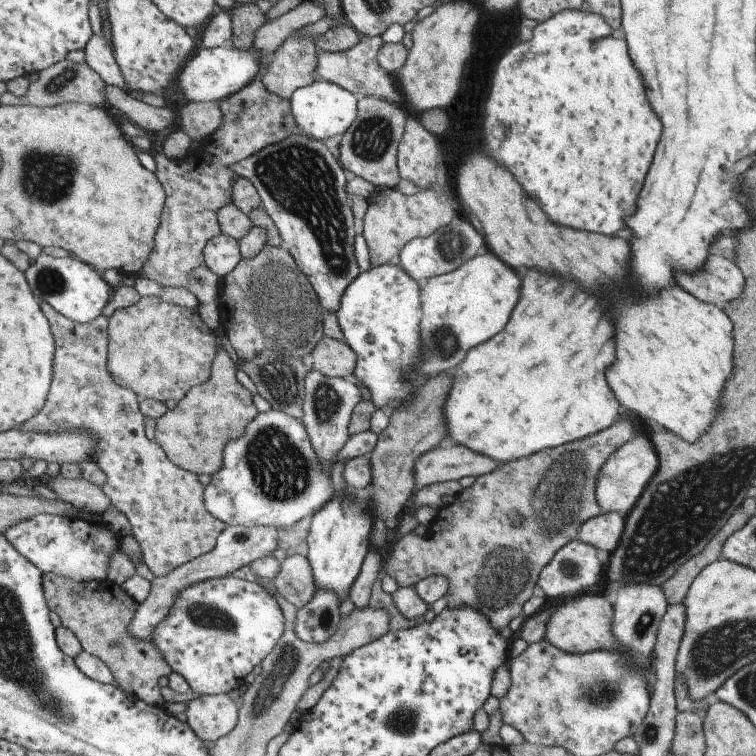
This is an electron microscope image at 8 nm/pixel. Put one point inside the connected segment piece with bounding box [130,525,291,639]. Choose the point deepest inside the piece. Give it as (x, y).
(237, 546)

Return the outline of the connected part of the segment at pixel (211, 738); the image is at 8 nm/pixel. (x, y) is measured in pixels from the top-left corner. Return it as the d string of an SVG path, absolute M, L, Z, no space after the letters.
M227 694L203 695L185 707L187 722L206 742L215 743L239 724L241 705Z

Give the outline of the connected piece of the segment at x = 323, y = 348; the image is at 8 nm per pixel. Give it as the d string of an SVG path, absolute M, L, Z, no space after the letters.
M323 338L312 351L308 362L311 370L322 372L328 377L352 379L357 368L358 354L343 340Z

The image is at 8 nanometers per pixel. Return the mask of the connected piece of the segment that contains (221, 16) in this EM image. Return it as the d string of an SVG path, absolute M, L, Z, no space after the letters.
M224 9L219 11L207 24L199 30L199 48L212 49L232 45L234 24L232 16Z

